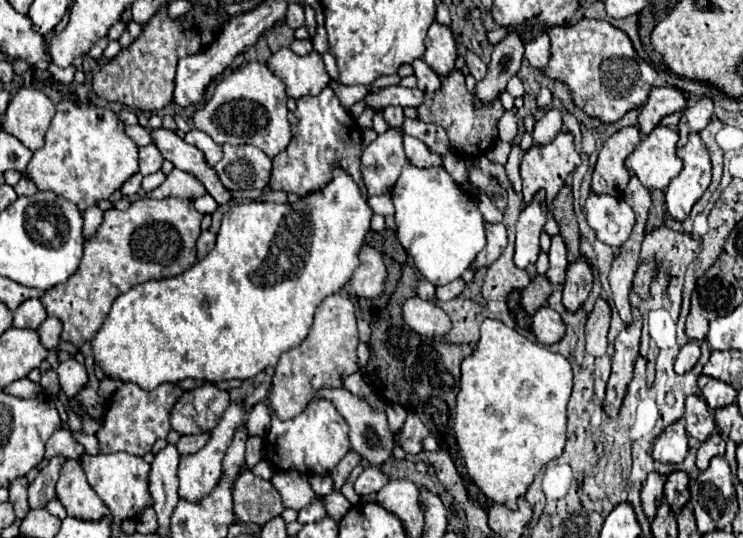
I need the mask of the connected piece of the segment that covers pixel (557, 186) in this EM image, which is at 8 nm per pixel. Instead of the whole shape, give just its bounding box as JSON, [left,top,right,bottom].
[520,133,580,203]

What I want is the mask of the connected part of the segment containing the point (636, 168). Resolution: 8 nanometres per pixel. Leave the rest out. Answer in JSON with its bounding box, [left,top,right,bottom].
[626,125,682,189]

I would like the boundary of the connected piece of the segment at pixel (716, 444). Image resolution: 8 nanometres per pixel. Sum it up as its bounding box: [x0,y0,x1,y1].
[696,433,726,471]

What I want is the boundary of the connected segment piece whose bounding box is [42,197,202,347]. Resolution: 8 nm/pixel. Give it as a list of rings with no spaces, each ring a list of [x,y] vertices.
[[[138,199],[130,205],[128,211],[110,209],[104,213],[104,221],[98,227],[92,241],[84,243],[84,257],[80,261],[80,267],[68,283],[62,283],[60,287],[52,287],[44,297],[42,303],[48,311],[48,315],[54,315],[62,321],[62,341],[70,341],[76,347],[82,347],[84,341],[90,341],[96,331],[100,331],[114,299],[122,295],[124,291],[132,289],[138,283],[146,283],[150,279],[164,279],[184,273],[188,267],[196,263],[196,239],[200,235],[200,221],[202,213],[198,213],[190,199]]]

